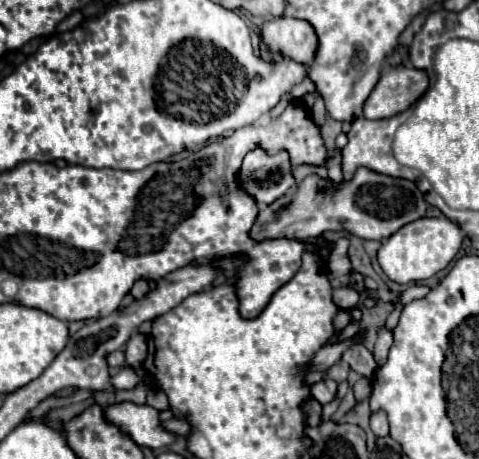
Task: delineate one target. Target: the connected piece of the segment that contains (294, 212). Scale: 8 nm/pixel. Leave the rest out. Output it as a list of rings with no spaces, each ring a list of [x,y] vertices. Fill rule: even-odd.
[[[359,167],[351,181],[343,181],[339,187],[335,187],[331,179],[323,179],[317,173],[311,173],[275,203],[259,207],[259,215],[249,229],[249,237],[253,241],[307,241],[323,235],[325,231],[347,231],[359,239],[387,239],[403,225],[425,217],[425,211],[427,203],[413,181]]]

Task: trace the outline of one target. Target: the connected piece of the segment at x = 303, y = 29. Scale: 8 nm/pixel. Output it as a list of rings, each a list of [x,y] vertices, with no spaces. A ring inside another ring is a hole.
[[[277,17],[261,25],[261,39],[269,51],[277,51],[297,63],[309,65],[315,57],[317,35],[307,21]]]

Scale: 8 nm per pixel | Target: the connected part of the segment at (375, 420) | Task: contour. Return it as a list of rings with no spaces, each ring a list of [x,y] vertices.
[[[381,411],[371,415],[371,431],[373,431],[377,437],[387,437],[387,435],[389,435],[389,423],[387,423],[387,417],[385,417]]]

